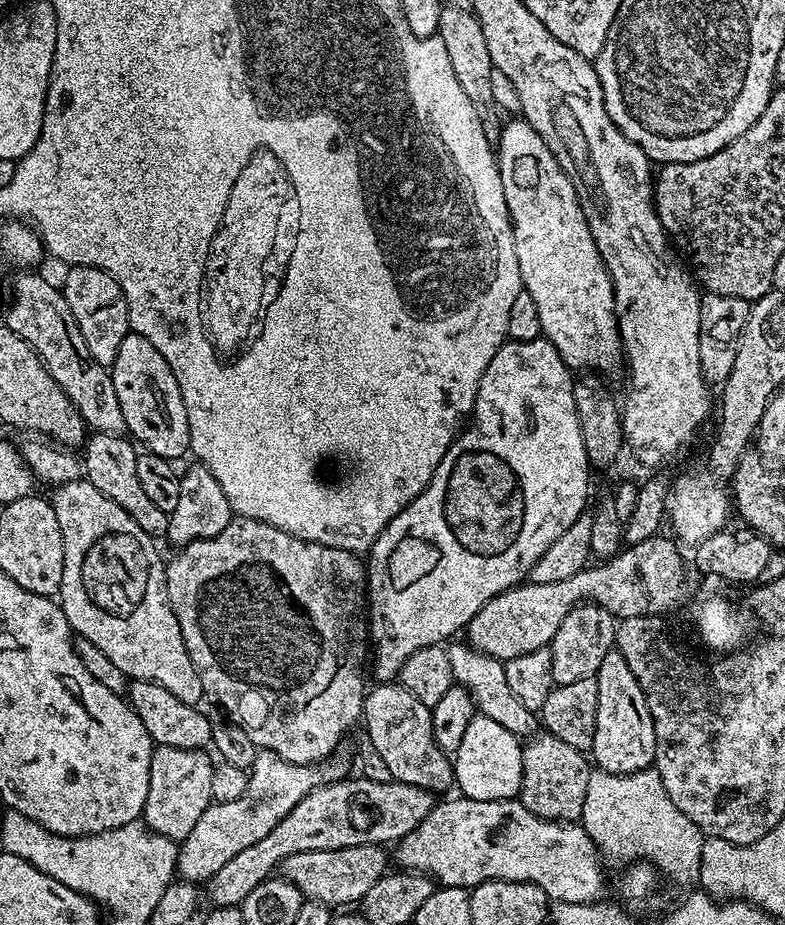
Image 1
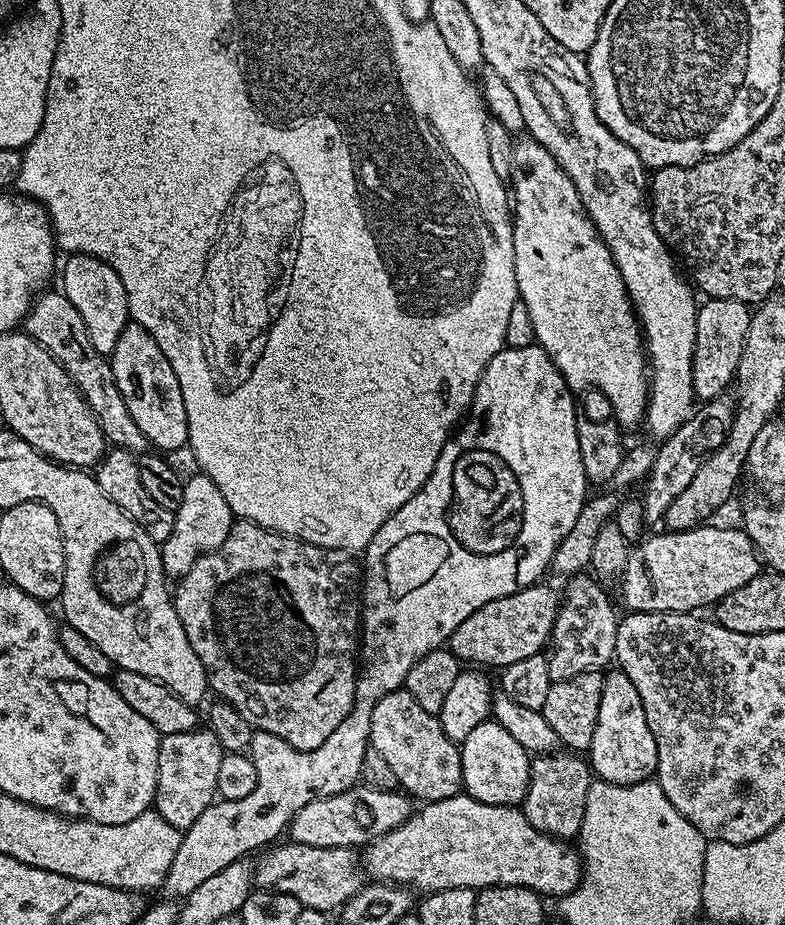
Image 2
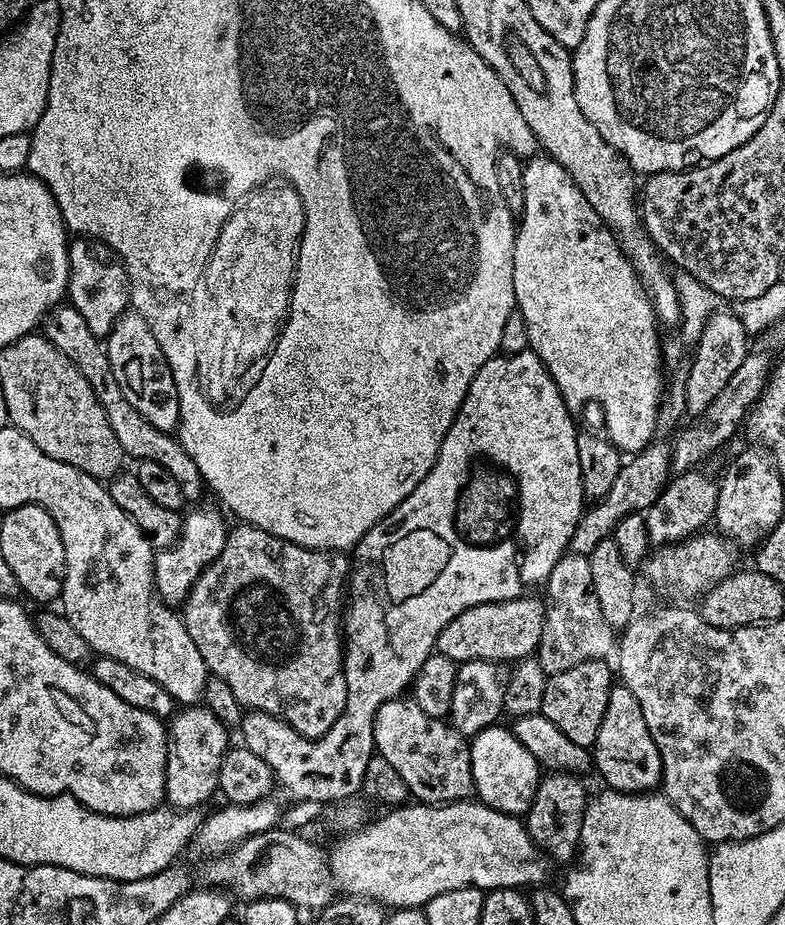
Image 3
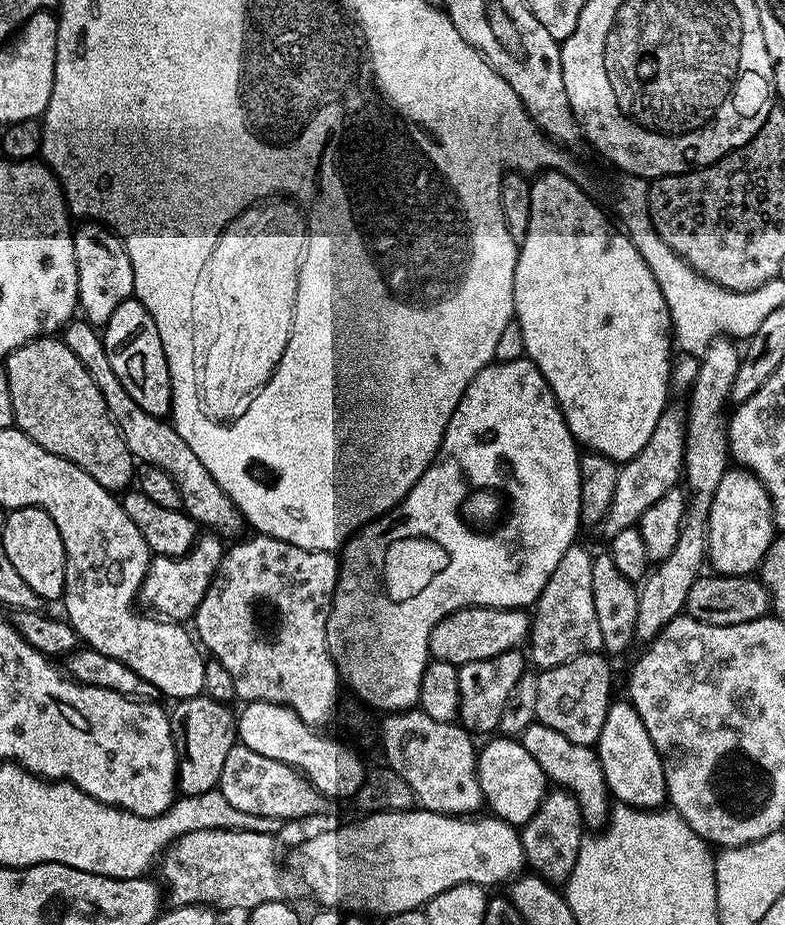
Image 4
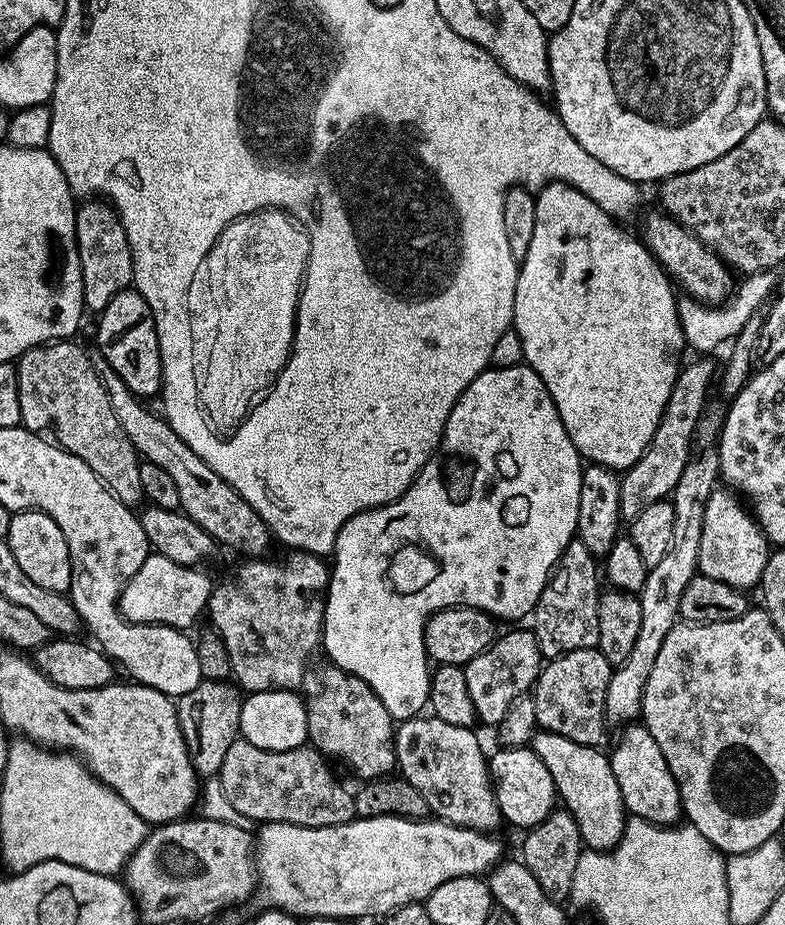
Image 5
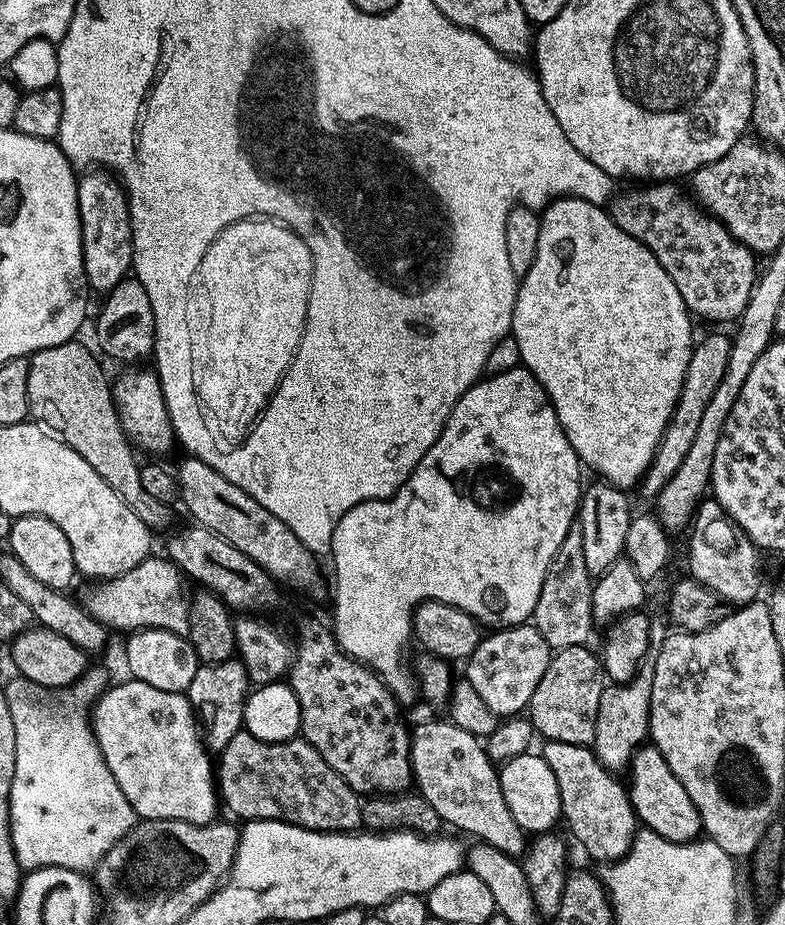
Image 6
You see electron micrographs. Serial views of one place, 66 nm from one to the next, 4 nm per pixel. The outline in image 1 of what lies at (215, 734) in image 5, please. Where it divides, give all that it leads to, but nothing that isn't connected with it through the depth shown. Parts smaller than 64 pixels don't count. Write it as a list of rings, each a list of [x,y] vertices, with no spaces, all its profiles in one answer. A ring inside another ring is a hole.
[[[155,745],[150,758],[150,790],[146,790],[146,806],[142,817],[149,830],[166,838],[183,842],[194,830],[198,818],[206,814],[212,803],[210,786],[214,779],[214,760],[203,748],[179,748]]]

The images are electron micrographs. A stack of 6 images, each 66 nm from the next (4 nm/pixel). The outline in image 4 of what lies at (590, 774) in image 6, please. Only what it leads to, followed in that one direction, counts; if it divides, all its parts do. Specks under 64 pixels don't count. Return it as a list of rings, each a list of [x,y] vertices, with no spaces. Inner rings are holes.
[[[539,722],[526,726],[526,730],[518,739],[522,746],[526,746],[530,758],[534,758],[534,762],[538,762],[538,766],[542,766],[544,775],[553,785],[574,794],[574,798],[582,810],[585,825],[592,830],[603,829],[608,822],[610,793],[606,778],[602,774],[599,751],[587,744],[570,742],[570,738],[558,734],[558,730],[550,730],[550,726]]]

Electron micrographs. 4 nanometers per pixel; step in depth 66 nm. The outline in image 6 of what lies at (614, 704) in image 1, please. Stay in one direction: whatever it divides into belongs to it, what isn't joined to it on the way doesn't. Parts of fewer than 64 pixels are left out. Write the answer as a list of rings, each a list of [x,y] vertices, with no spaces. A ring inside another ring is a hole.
[[[641,746],[636,749],[630,765],[631,772],[632,784],[627,785],[628,796],[632,800],[636,819],[643,827],[679,844],[690,844],[701,835],[700,815],[694,802],[690,800],[690,794],[686,794],[686,786],[682,786],[682,782],[674,778],[674,770],[670,770],[666,758],[662,758],[655,746]]]

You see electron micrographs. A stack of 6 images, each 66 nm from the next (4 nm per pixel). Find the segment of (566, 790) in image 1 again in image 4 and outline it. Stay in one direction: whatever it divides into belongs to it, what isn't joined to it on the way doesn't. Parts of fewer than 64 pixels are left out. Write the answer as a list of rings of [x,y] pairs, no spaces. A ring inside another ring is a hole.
[[[559,786],[545,792],[542,806],[538,806],[534,818],[522,825],[519,833],[527,867],[553,886],[567,884],[570,870],[574,870],[574,862],[578,862],[578,850],[586,835],[582,810],[574,794]]]

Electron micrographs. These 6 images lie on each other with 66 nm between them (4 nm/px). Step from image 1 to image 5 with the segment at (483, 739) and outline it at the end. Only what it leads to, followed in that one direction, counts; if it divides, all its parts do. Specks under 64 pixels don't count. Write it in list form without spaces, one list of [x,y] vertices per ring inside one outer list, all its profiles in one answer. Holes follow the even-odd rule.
[[[531,747],[505,748],[491,753],[488,762],[488,775],[492,778],[492,787],[496,790],[496,801],[500,807],[501,817],[508,820],[519,830],[527,830],[538,826],[542,818],[546,818],[557,807],[558,797],[554,778],[550,778],[550,770],[546,770],[542,758],[534,754]]]

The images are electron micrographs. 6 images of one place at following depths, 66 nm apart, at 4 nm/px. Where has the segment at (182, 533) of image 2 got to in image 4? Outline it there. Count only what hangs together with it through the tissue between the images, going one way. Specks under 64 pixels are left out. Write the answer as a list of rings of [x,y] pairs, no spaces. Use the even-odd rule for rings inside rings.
[[[215,534],[204,535],[197,539],[195,546],[184,556],[153,555],[149,559],[148,573],[144,575],[138,593],[139,603],[144,603],[145,609],[153,608],[154,611],[161,612],[164,615],[161,617],[168,622],[188,622],[195,617],[226,551],[225,541],[221,537]]]

